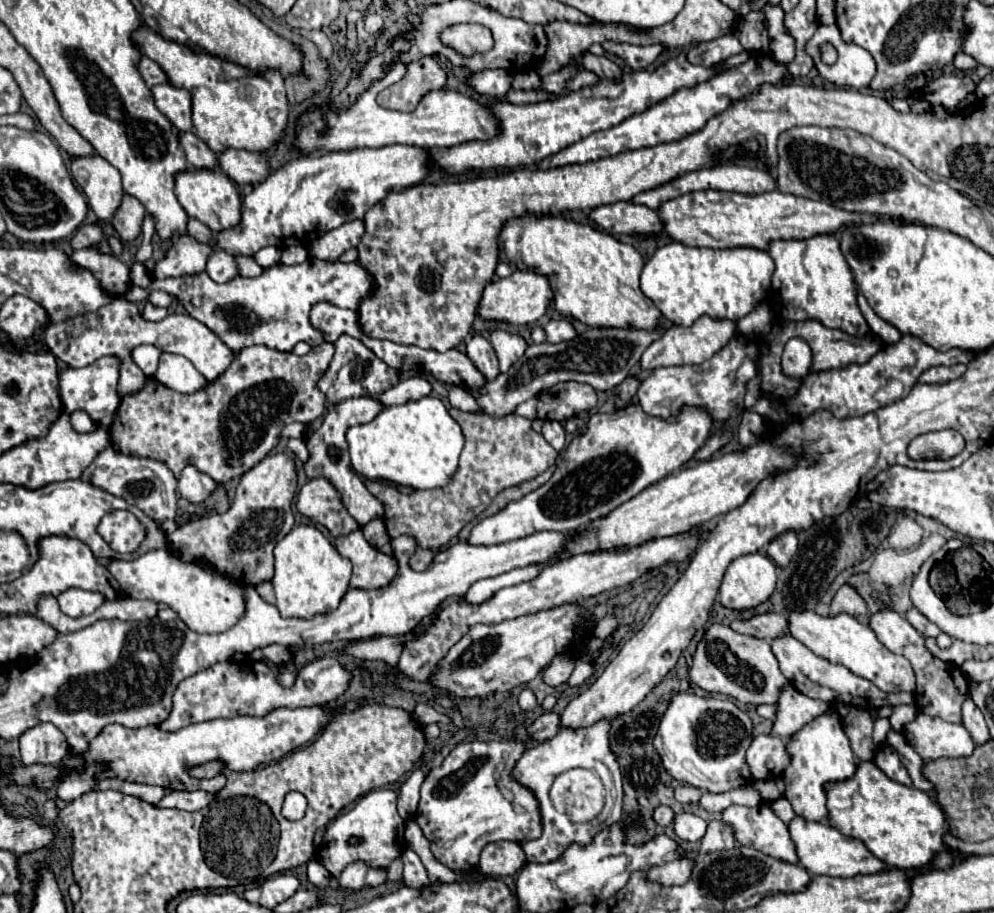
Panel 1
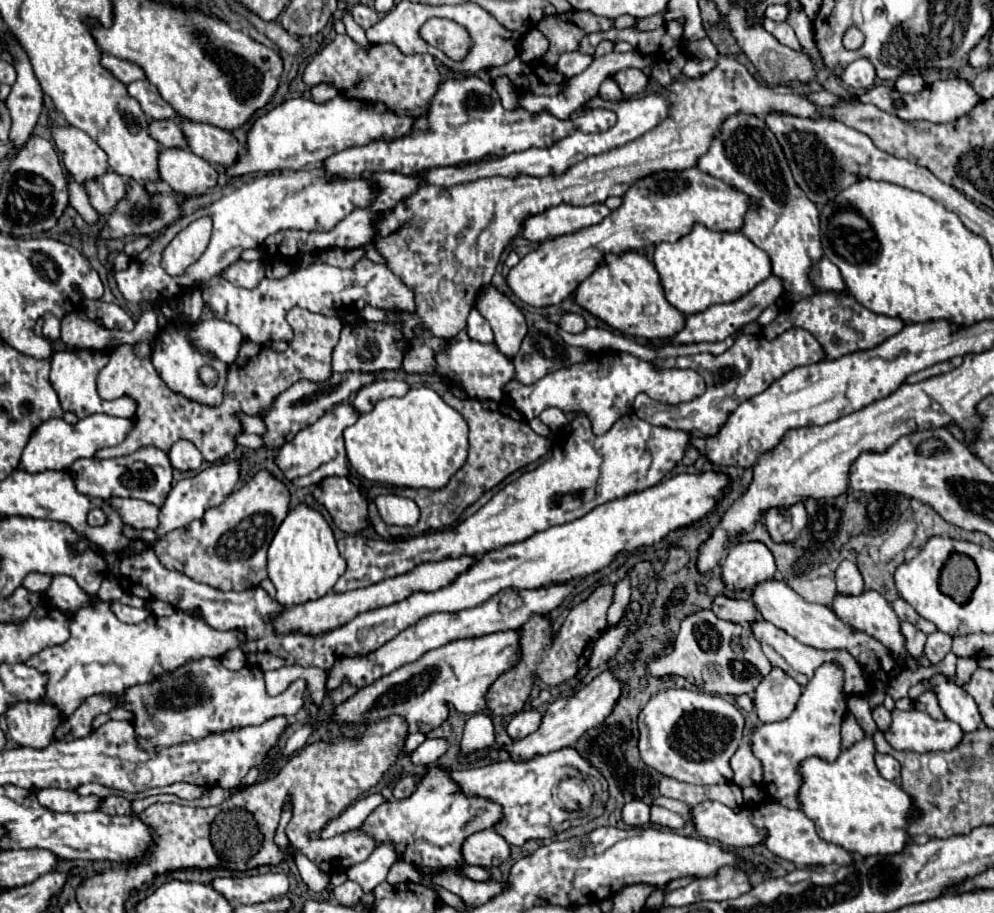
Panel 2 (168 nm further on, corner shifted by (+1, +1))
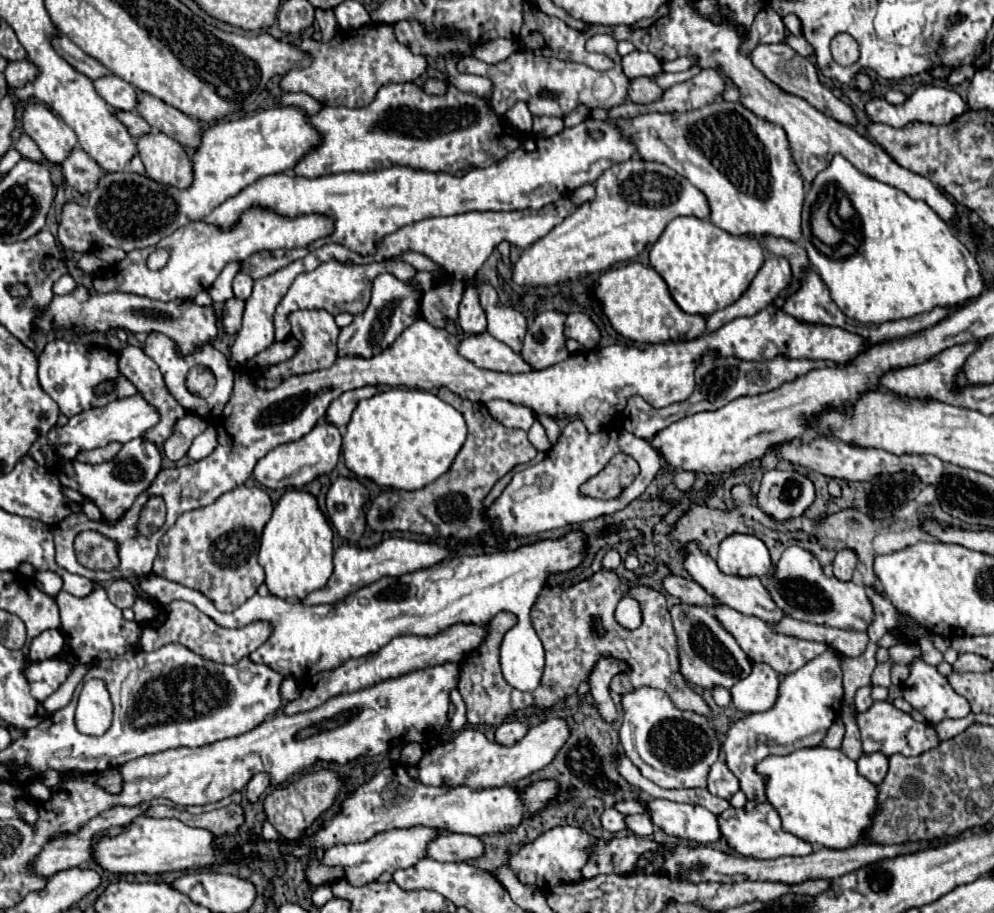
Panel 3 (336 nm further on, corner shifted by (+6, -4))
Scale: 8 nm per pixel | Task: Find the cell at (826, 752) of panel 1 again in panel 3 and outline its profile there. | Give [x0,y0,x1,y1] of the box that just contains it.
[721,645,843,801]

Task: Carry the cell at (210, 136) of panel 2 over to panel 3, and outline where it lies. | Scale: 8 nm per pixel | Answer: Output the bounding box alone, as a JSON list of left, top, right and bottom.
[135,91,201,149]

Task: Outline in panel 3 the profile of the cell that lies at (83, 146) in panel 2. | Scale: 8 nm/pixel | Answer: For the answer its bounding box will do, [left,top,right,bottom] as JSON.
[23,101,77,163]

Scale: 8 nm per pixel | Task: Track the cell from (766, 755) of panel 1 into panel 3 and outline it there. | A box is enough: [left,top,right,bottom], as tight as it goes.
[707,755,739,799]

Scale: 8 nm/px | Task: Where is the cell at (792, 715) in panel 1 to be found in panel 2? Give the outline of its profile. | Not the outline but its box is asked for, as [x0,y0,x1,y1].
[754,668,802,724]

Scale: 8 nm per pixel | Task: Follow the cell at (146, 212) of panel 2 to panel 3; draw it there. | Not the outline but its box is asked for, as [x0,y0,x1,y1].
[57,107,319,253]

